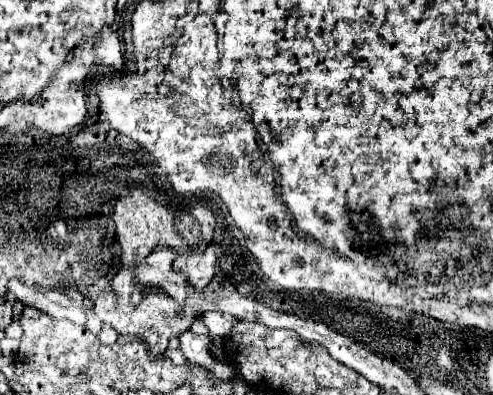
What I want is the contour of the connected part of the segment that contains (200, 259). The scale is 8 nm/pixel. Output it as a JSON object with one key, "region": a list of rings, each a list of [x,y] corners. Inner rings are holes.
{"region":[[[208,246],[204,254],[182,254],[174,260],[174,270],[184,272],[188,282],[202,290],[212,278],[214,278],[214,266],[216,266],[216,254],[214,246]]]}

